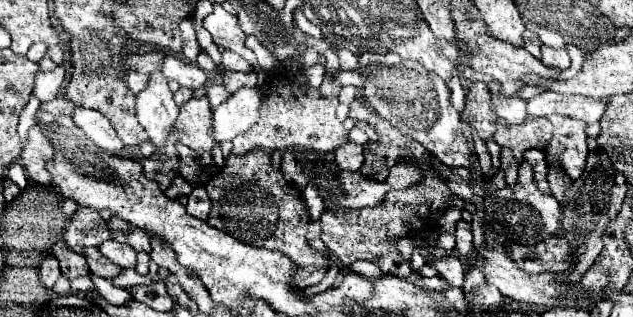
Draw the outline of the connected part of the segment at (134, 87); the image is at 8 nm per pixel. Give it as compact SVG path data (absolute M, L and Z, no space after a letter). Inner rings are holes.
M129 72L125 76L125 84L133 94L139 94L147 86L147 76L143 76L141 72Z

